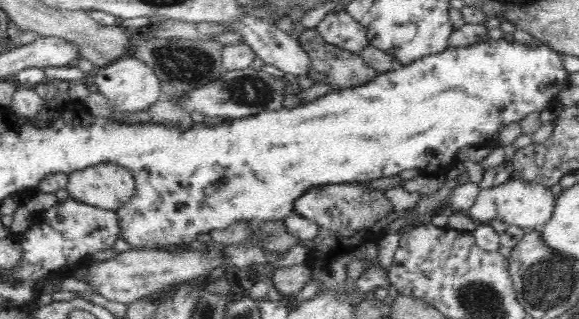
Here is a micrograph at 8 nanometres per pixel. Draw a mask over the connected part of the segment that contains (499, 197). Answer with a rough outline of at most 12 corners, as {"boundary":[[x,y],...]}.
{"boundary":[[533,181],[481,188],[466,212],[479,223],[501,219],[540,229],[557,195]]}

